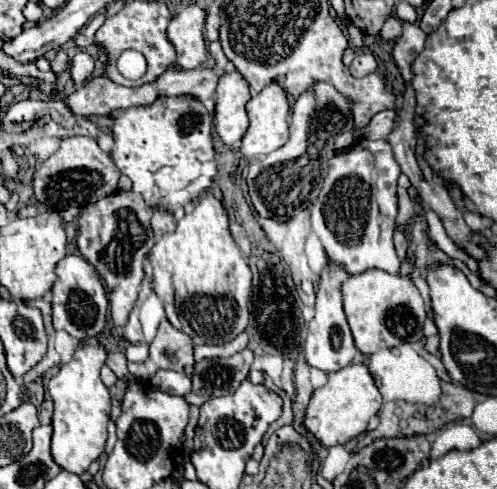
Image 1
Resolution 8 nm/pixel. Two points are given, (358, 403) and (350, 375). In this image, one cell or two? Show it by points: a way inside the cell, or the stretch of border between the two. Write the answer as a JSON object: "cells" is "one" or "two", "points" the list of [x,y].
{"cells":"one","points":[[352,389]]}

